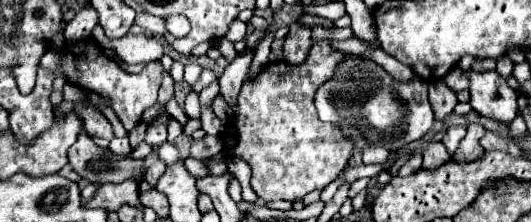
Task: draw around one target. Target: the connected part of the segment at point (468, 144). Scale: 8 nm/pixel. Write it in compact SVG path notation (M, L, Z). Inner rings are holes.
M471 123L469 133L463 137L463 141L459 145L459 151L453 159L457 159L457 161L475 161L477 157L481 157L483 147L479 145L479 139L481 139L483 133L485 133L485 129L479 123Z

